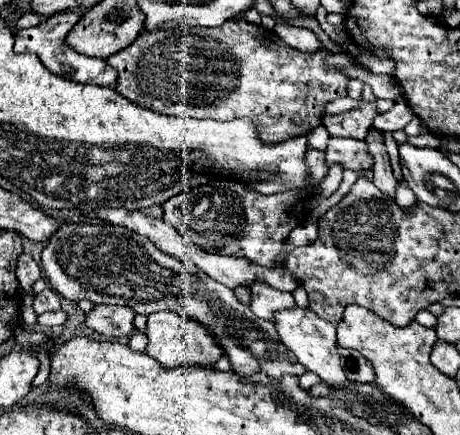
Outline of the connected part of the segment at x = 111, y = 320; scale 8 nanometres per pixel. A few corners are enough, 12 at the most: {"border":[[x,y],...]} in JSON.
{"border":[[98,304],[86,324],[108,338],[134,332],[132,308]]}

